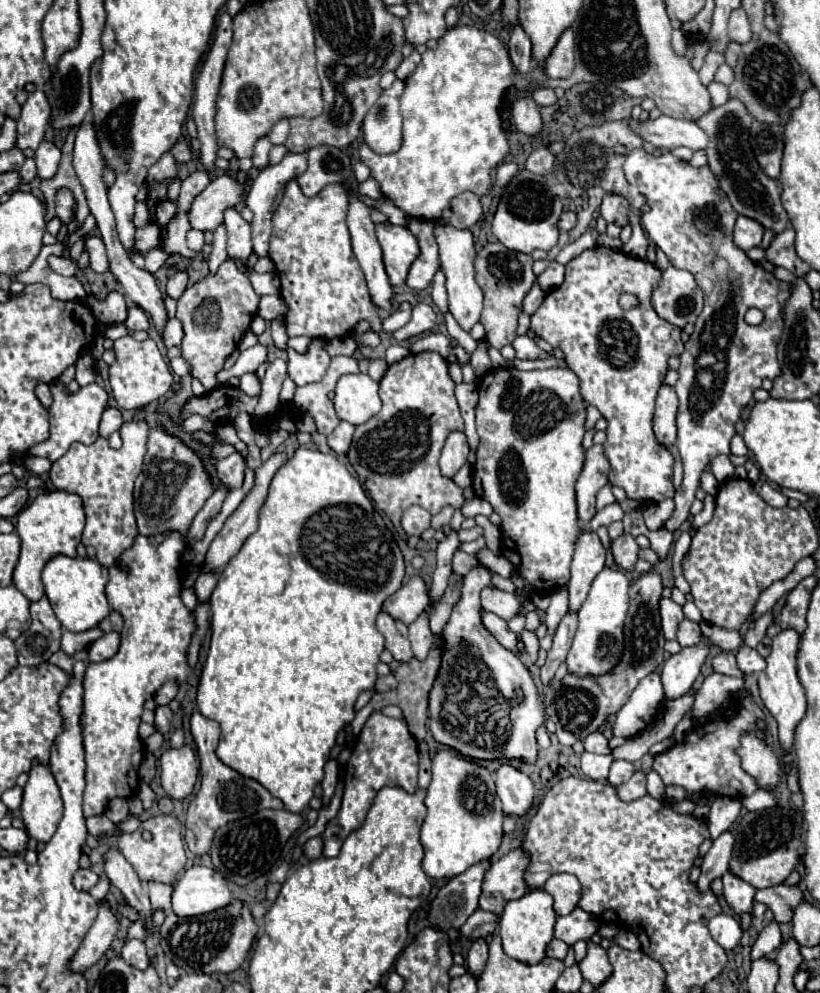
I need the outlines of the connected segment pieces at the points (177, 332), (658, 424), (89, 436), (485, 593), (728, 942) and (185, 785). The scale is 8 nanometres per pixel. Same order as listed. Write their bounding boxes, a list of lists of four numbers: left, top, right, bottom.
[[165,317,183,347],[653,383,677,447],[27,381,107,461],[481,587,521,619],[709,913,741,951],[161,745,199,799]]

